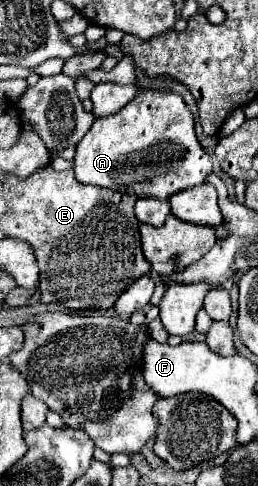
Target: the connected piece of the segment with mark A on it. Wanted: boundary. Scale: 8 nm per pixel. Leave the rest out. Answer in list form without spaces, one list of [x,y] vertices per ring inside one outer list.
[[[142,90],[120,112],[96,118],[74,156],[78,182],[134,192],[138,198],[166,200],[180,190],[200,186],[210,172],[212,160],[196,140],[192,112],[172,92]]]

